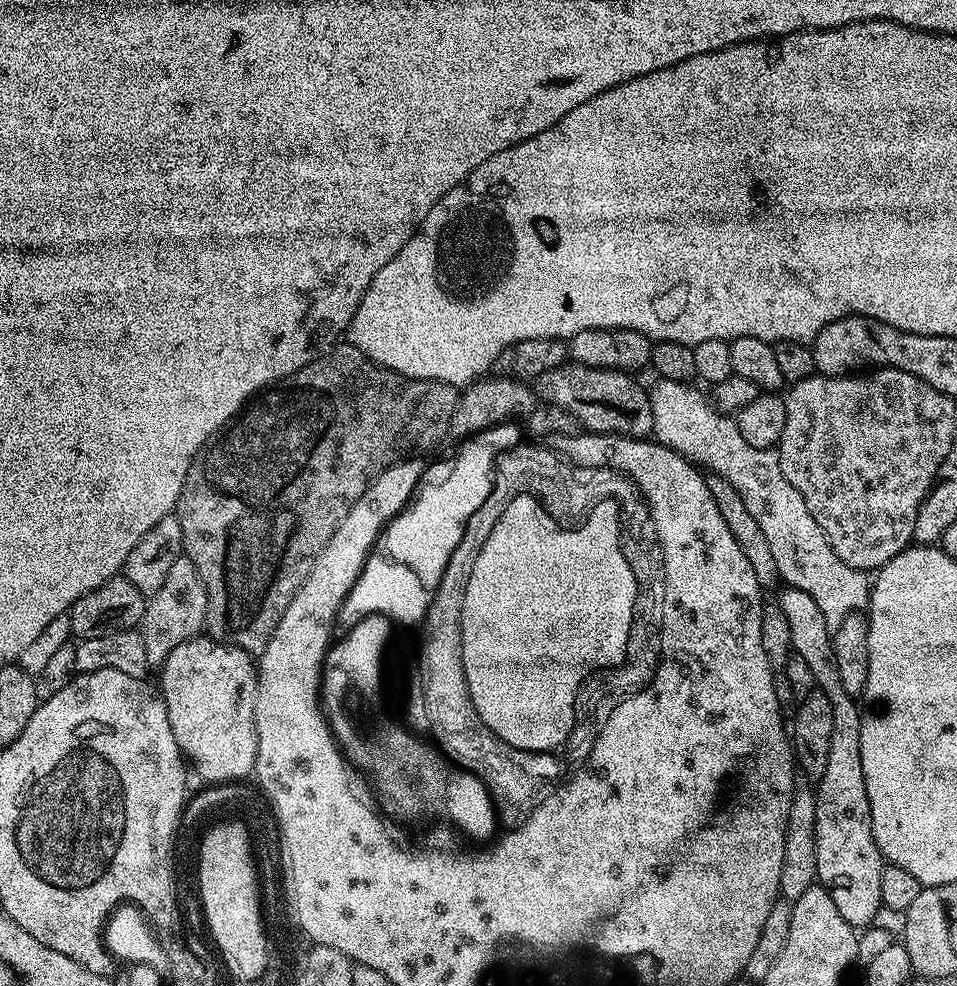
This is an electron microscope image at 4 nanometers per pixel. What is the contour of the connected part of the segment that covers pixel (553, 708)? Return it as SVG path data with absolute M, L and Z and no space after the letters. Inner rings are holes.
M520 499L516 500L512 507L508 508L508 511L504 514L504 519L499 520L495 523L494 530L491 531L490 538L485 540L485 545L482 546L482 550L478 554L478 562L474 562L474 571L470 574L470 582L466 586L466 599L464 607L464 628L462 629L462 666L464 667L464 673L466 674L466 686L470 690L470 698L474 702L474 710L478 714L481 724L485 724L486 727L492 731L497 738L502 742L508 743L512 747L516 747L519 751L530 751L530 752L551 752L555 753L558 748L563 749L568 742L568 736L572 732L572 728L575 726L576 722L576 701L580 696L580 688L583 686L584 682L588 680L589 677L595 676L598 672L603 672L605 669L616 668L625 663L625 659L628 655L628 608L632 608L632 584L636 580L636 570L633 564L626 562L626 558L622 558L620 551L616 548L616 507L613 504L604 503L600 504L596 508L595 512L592 514L590 521L588 521L587 528L584 531L573 530L569 532L560 533L552 525L552 522L548 517L544 516L540 508L536 504L532 503L532 500ZM508 584L524 584L523 593L528 595L527 599L527 615L524 622L524 628L518 630L517 633L512 634L501 634L500 628L504 628L504 612L508 612Z

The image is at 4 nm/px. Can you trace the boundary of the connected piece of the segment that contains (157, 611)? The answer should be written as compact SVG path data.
M181 554L171 563L166 578L155 585L156 593L147 597L142 621L138 631L142 642L146 642L146 658L149 662L163 662L182 642L194 640L205 631L204 619L208 595L206 586L202 586L202 578L198 578L198 570L194 570L194 562Z

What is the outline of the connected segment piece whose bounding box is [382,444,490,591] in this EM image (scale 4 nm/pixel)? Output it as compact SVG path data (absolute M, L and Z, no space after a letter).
M472 444L466 447L466 450L460 454L458 460L452 459L451 463L440 460L429 463L419 480L419 486L416 487L412 499L407 507L395 517L384 529L382 533L382 544L384 540L383 551L387 557L395 560L400 565L406 562L412 568L416 568L416 573L422 581L422 586L428 590L435 591L440 585L442 574L451 557L453 545L460 537L460 529L463 528L464 519L467 519L469 512L480 504L480 500L486 494L488 488L488 460L490 460L490 450L482 444Z

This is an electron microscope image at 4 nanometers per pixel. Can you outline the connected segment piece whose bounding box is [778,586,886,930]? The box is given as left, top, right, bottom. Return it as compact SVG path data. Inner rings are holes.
M787 586L779 589L778 603L782 614L790 622L790 642L792 651L800 656L806 666L810 666L810 674L814 674L816 686L819 691L830 698L830 706L834 710L834 734L830 734L830 758L826 762L824 775L818 781L816 797L816 849L818 850L818 870L816 875L819 883L824 885L825 890L834 898L834 906L838 906L838 914L846 918L846 922L857 930L863 930L873 923L872 920L879 912L882 912L880 899L882 898L882 870L885 866L885 858L878 850L874 842L874 830L870 818L870 802L866 798L866 782L862 778L862 708L859 703L842 687L842 678L838 678L838 666L832 649L832 632L826 626L826 618L822 610L818 610L818 602L810 598L797 588Z

